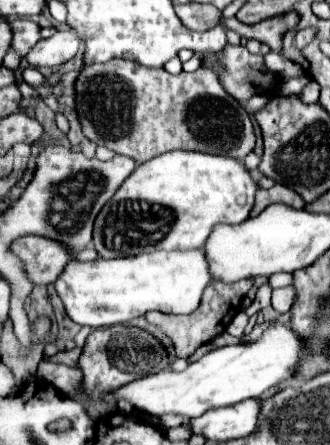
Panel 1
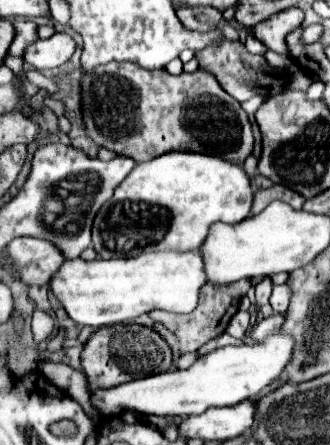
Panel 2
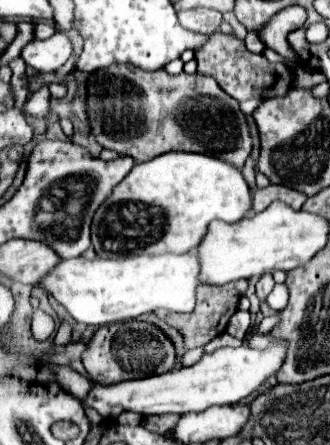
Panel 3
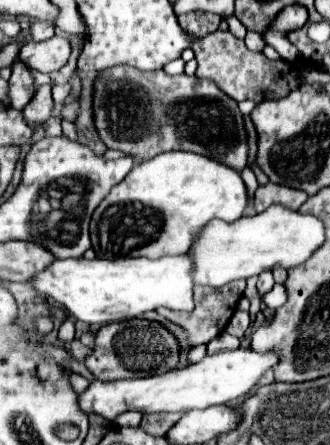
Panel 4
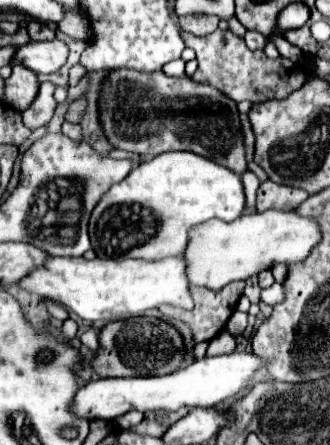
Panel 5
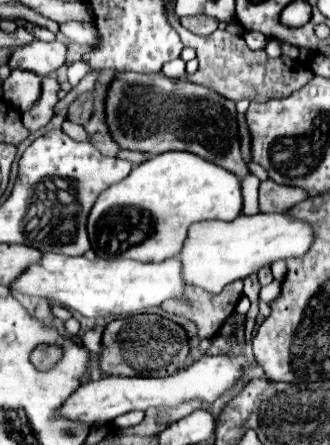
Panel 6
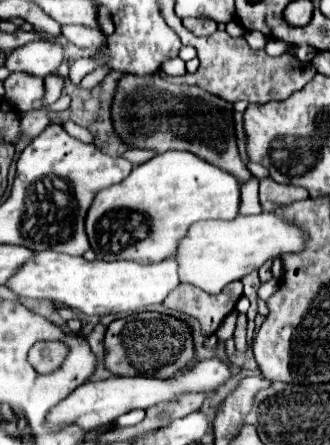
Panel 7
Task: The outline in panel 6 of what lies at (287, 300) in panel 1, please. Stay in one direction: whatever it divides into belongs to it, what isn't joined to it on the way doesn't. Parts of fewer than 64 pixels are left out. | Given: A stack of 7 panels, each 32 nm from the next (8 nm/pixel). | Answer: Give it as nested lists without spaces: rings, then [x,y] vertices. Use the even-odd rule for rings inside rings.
[[[274,280],[272,284],[268,284],[260,290],[260,300],[264,300],[266,304],[272,304],[272,300],[276,300],[280,296],[280,292],[282,292],[282,286],[280,286],[280,282]]]

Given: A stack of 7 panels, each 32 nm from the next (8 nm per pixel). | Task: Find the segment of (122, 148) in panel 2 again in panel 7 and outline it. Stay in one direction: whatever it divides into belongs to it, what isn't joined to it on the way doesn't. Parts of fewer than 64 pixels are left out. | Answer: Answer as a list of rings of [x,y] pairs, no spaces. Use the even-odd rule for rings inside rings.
[[[124,74],[112,98],[110,120],[118,138],[132,148],[146,148],[154,152],[188,150],[206,162],[234,174],[238,182],[248,180],[252,174],[240,160],[236,134],[234,134],[234,104],[210,94],[200,86],[172,84],[158,74],[136,76]]]

